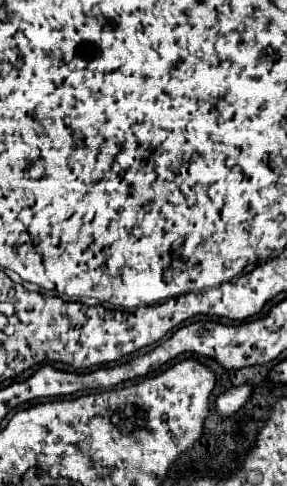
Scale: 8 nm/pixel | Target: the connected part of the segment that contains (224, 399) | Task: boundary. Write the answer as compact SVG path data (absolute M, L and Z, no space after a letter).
M248 386L230 388L222 396L218 396L218 400L216 400L216 412L222 417L228 417L230 414L238 412L246 404L246 400L250 398L250 392L252 390Z

